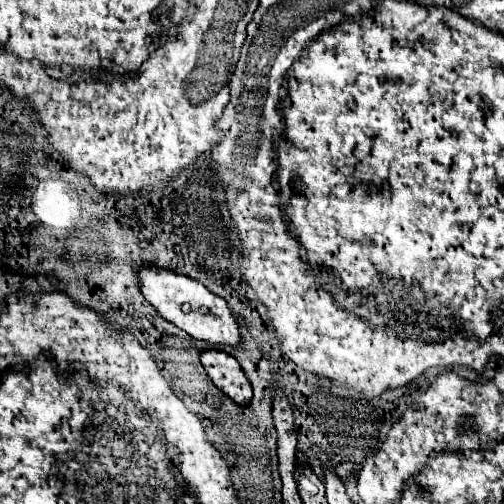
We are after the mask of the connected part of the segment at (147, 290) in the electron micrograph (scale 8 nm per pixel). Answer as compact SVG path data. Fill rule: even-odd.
M143 264L139 268L139 290L161 318L173 322L197 340L205 340L209 344L237 344L241 340L237 320L227 308L227 302L185 274L159 268L157 264Z

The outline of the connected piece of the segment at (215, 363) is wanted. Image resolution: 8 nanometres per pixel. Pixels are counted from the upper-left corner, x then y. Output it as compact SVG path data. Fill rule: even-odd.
M203 350L199 360L213 384L233 402L251 402L251 384L231 354L223 350Z

